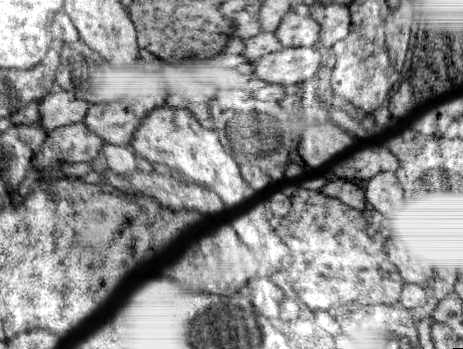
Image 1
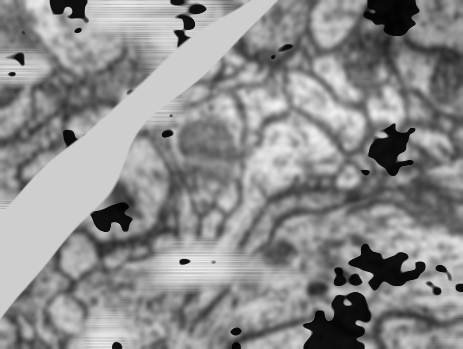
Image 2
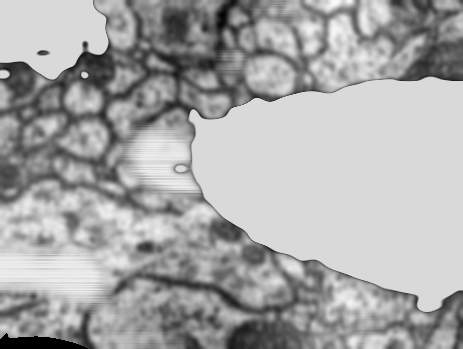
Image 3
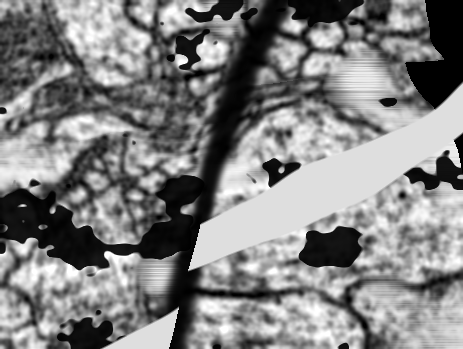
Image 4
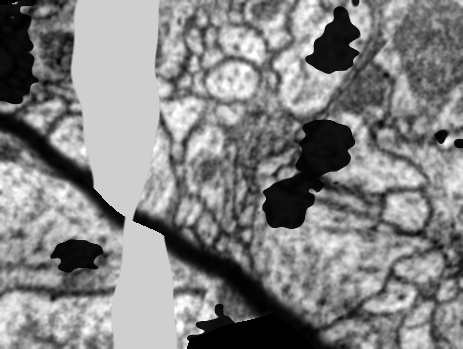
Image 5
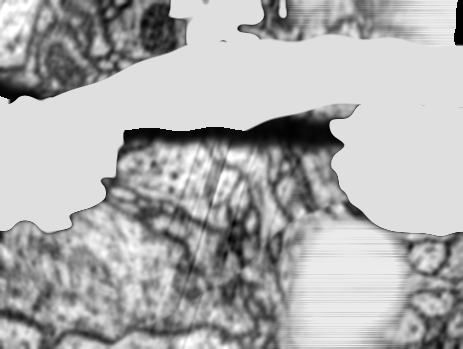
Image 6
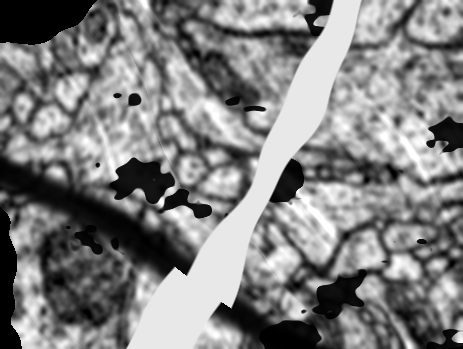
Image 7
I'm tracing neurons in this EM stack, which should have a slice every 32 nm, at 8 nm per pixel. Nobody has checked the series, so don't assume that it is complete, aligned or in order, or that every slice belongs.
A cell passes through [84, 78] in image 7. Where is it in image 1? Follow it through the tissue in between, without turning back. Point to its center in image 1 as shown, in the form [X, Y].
[415, 296]

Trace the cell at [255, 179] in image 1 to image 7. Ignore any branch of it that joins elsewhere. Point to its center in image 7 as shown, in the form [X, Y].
[221, 182]

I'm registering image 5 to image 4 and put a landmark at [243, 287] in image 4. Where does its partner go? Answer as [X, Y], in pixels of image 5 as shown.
[80, 283]

